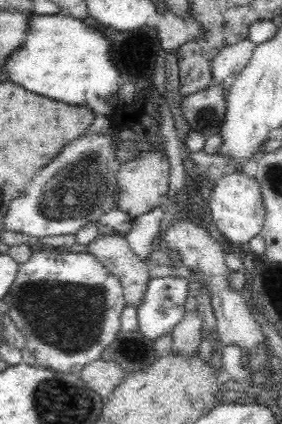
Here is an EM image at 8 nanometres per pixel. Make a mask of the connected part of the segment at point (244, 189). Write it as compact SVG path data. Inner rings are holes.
M242 171L223 174L214 183L214 189L208 200L212 210L210 222L216 224L226 241L230 241L233 245L248 245L250 240L261 235L266 217L258 182L255 178L248 178Z

